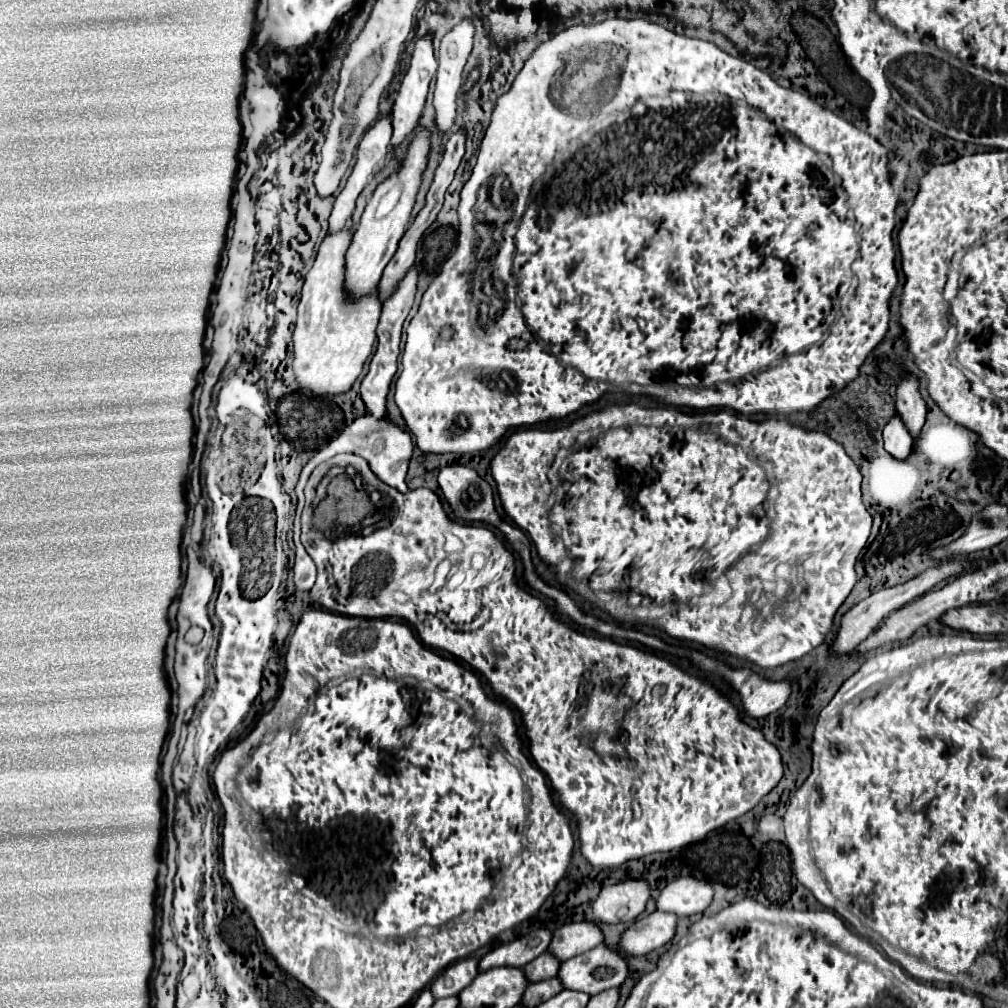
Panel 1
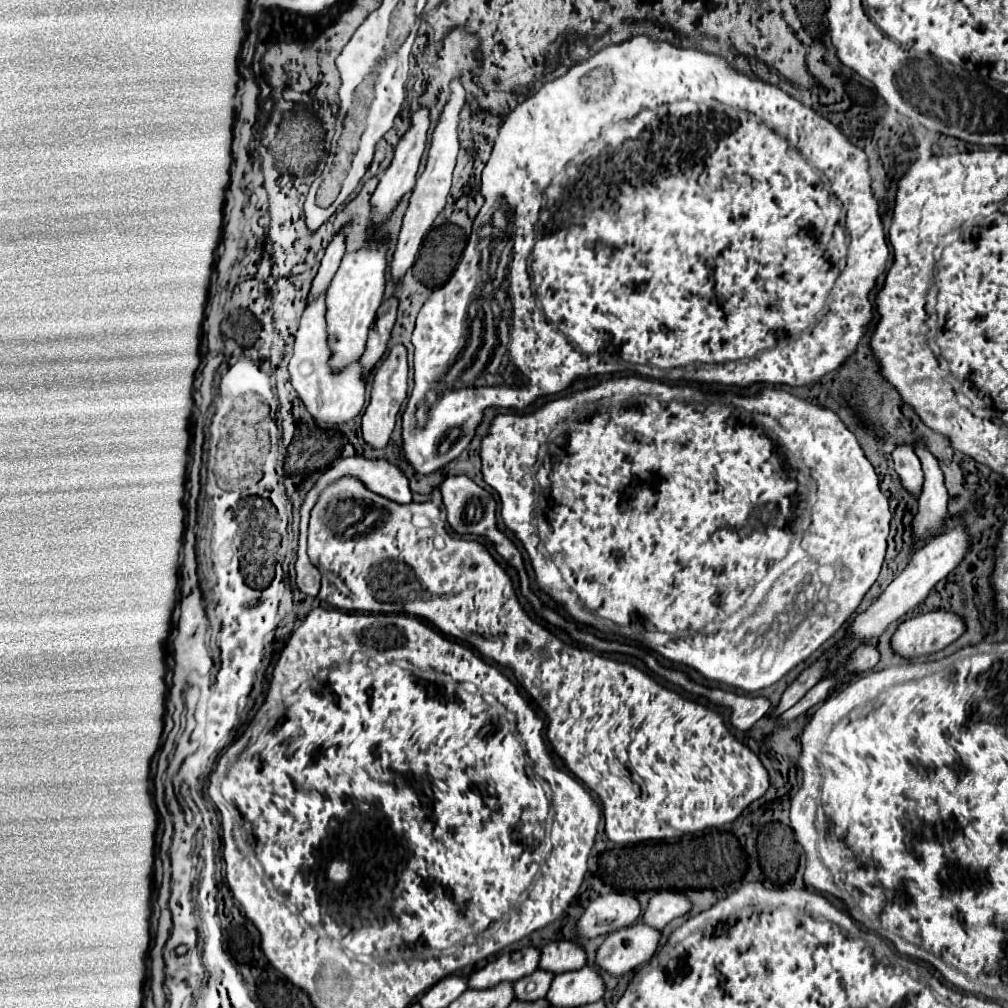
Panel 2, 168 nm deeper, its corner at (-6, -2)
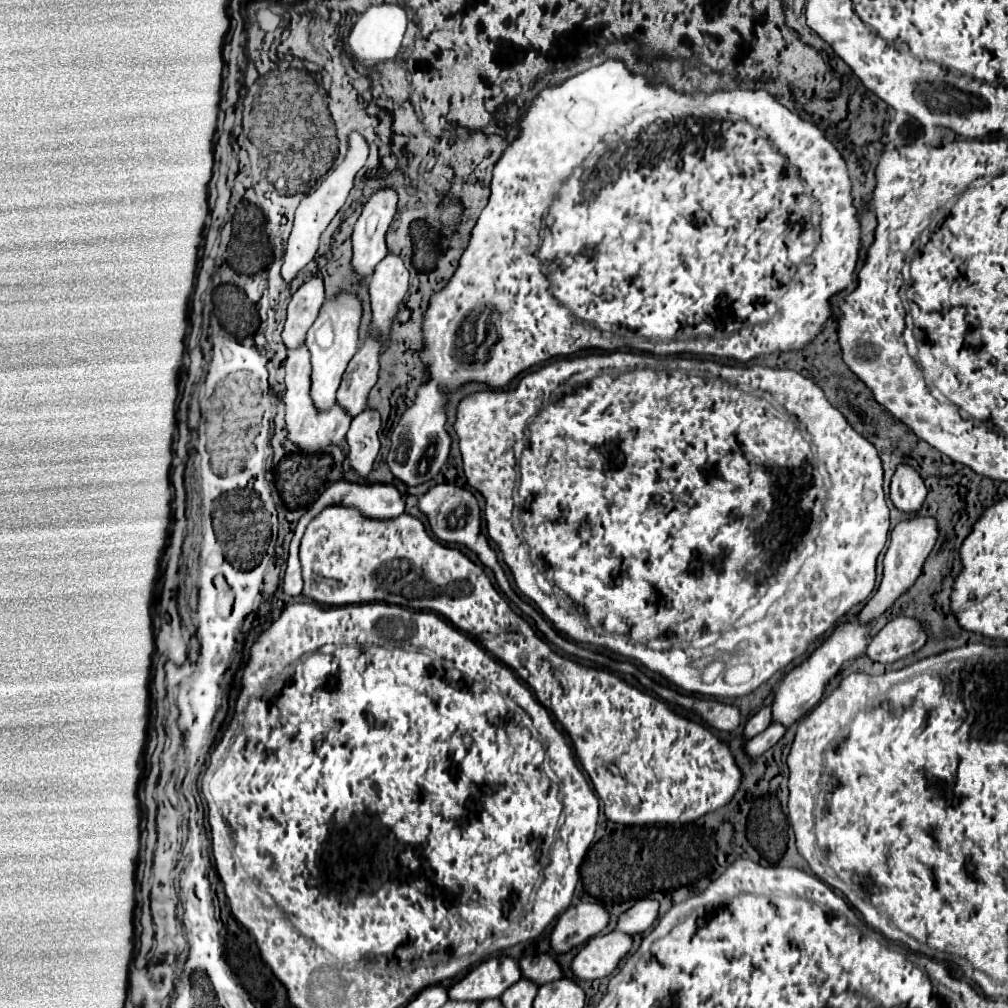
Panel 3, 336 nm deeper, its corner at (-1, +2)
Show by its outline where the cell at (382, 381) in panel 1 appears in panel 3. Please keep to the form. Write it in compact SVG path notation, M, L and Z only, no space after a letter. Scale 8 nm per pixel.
M364 409L352 419L346 441L350 445L348 457L350 465L360 473L360 477L368 477L372 463L380 451L378 431L380 431L380 413L374 409Z

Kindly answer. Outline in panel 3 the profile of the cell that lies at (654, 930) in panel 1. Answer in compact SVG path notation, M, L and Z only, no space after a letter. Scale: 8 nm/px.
M610 931L606 935L592 937L572 961L572 973L578 979L602 979L608 977L624 955L632 949L632 935L624 931Z

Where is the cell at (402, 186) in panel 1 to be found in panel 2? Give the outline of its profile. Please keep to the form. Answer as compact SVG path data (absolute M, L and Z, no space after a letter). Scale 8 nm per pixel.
M365 243L363 249L355 253L347 253L341 261L339 271L335 273L331 287L327 289L325 305L325 321L327 321L327 341L331 349L331 369L345 369L355 359L363 355L367 331L371 323L375 321L375 311L379 309L383 301L385 291L385 273L387 273L387 261L385 261L385 245L383 243Z

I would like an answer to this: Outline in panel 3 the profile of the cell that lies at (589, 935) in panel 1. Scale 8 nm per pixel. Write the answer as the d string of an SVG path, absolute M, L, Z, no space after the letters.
M540 953L540 955L526 955L520 959L520 969L522 977L536 981L538 985L556 981L562 977L562 967L550 953Z

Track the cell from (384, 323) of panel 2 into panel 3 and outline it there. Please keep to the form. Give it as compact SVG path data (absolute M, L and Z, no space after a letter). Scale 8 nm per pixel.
M370 335L364 339L356 355L346 367L338 389L338 403L354 417L362 409L366 409L368 391L374 387L378 379L378 357L382 351L382 341L378 335Z

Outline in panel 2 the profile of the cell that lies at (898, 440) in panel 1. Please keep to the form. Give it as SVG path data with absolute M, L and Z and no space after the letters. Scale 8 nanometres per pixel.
M901 445L893 451L893 461L895 461L895 471L903 483L903 487L919 497L923 491L923 471L921 471L921 461L915 455L915 451L907 445Z

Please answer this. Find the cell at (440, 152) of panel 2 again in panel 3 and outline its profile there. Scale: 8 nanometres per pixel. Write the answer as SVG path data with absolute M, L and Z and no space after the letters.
M388 253L374 269L370 279L370 301L372 301L372 325L370 331L380 333L382 341L388 339L388 329L398 305L408 291L408 269L400 255Z

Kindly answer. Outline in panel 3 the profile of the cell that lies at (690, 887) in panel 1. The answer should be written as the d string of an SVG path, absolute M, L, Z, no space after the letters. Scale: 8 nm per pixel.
M640 899L634 903L632 909L628 909L620 917L616 929L636 935L636 933L650 929L656 919L658 919L658 901L656 899Z

